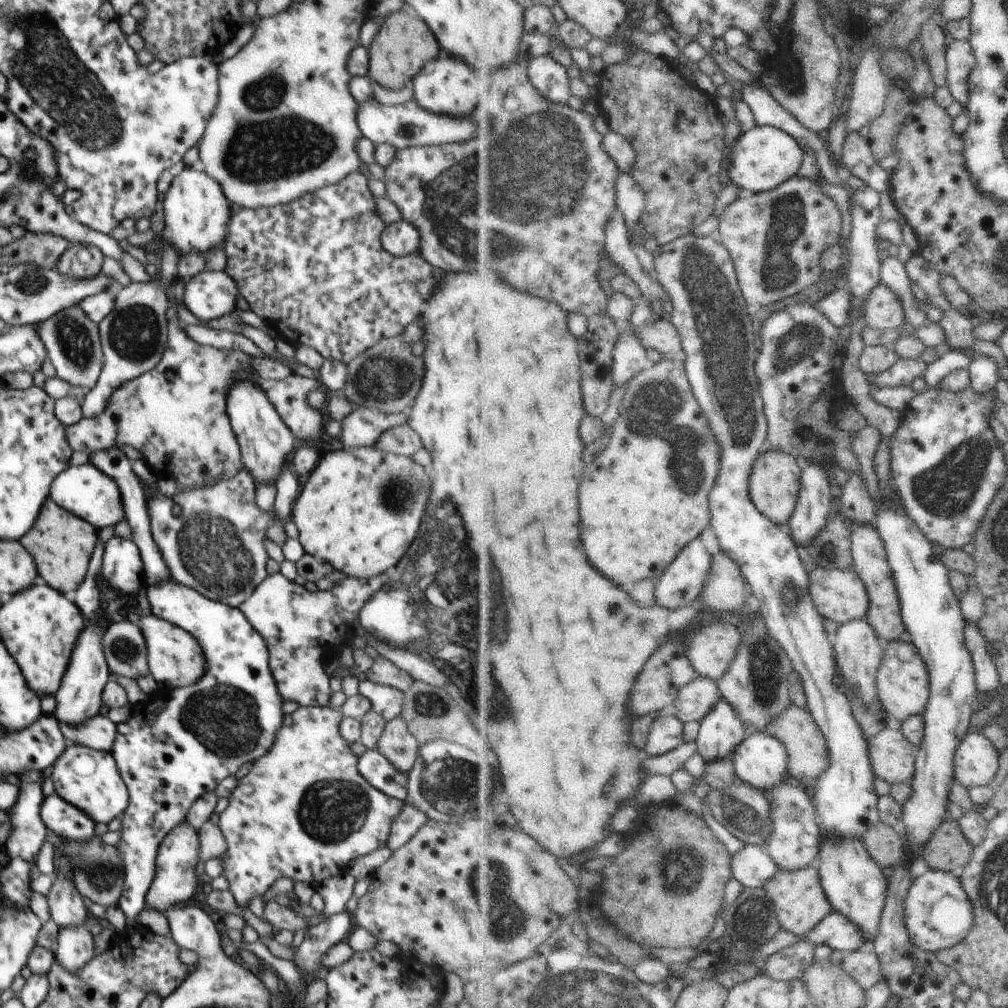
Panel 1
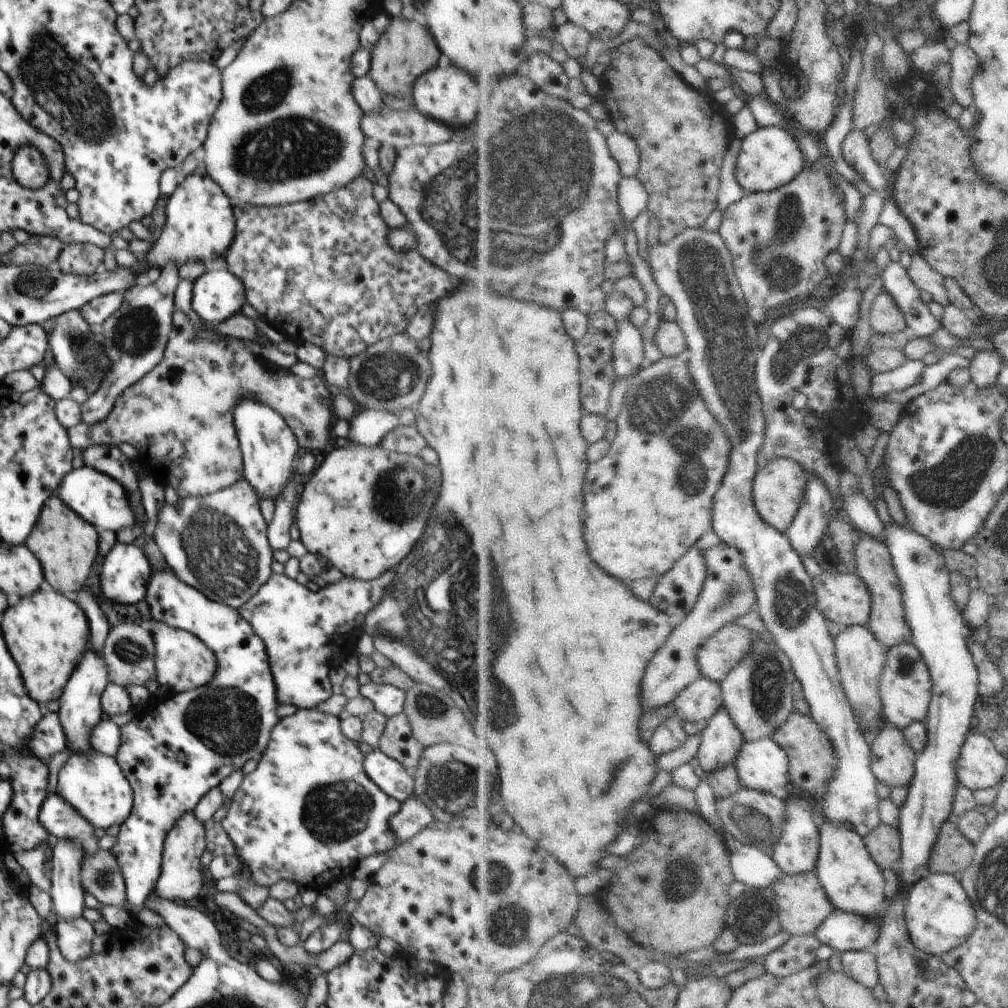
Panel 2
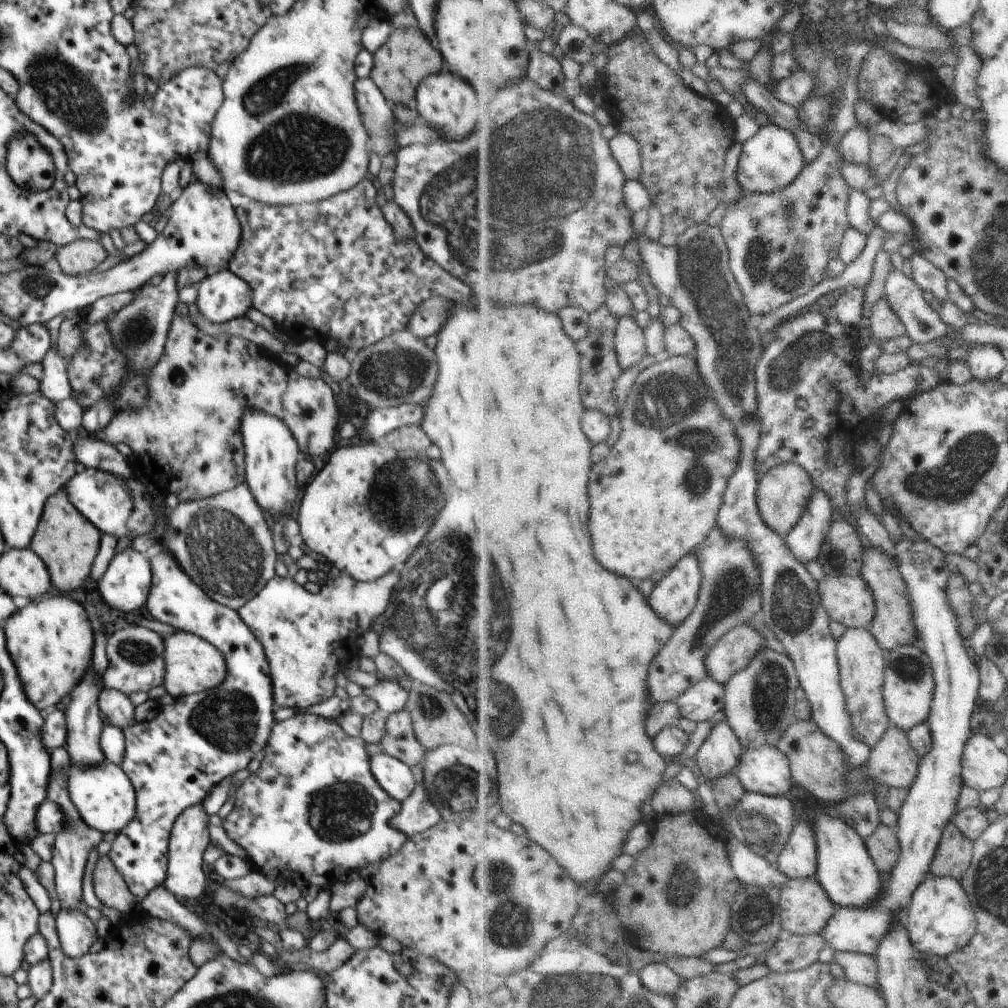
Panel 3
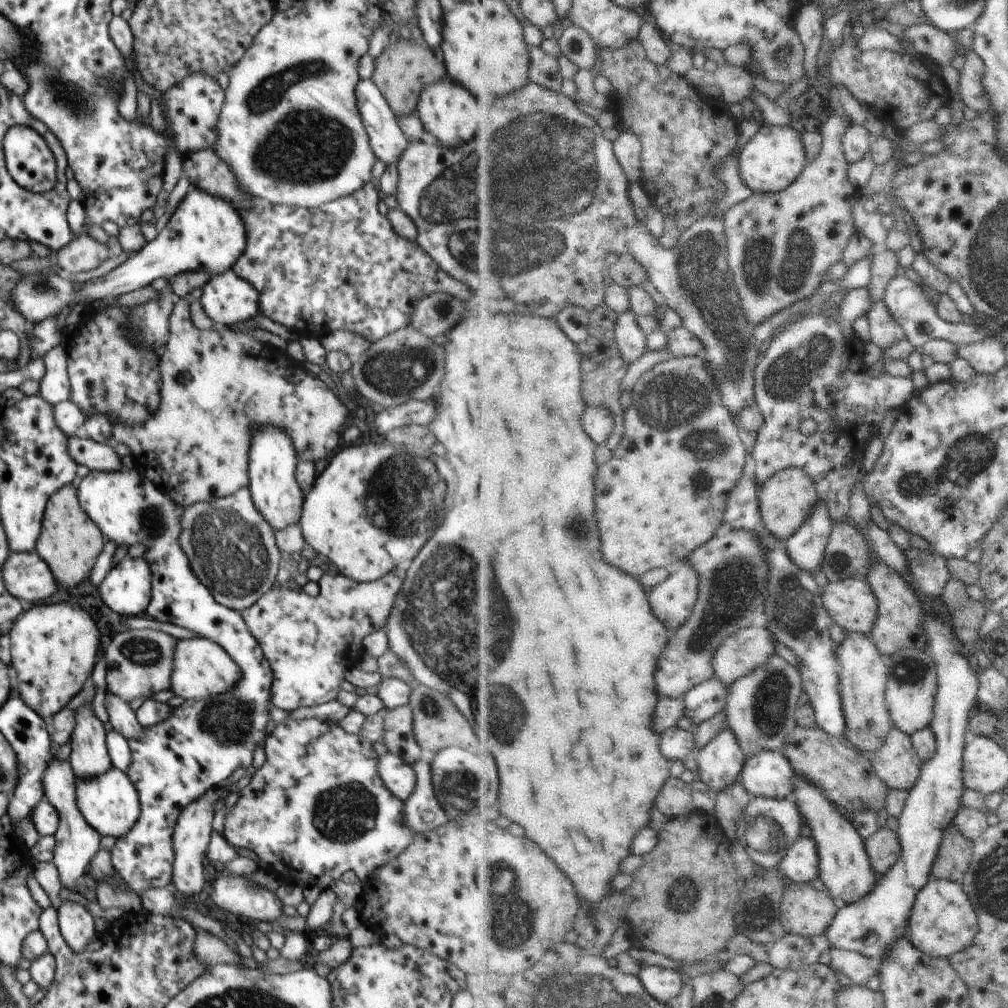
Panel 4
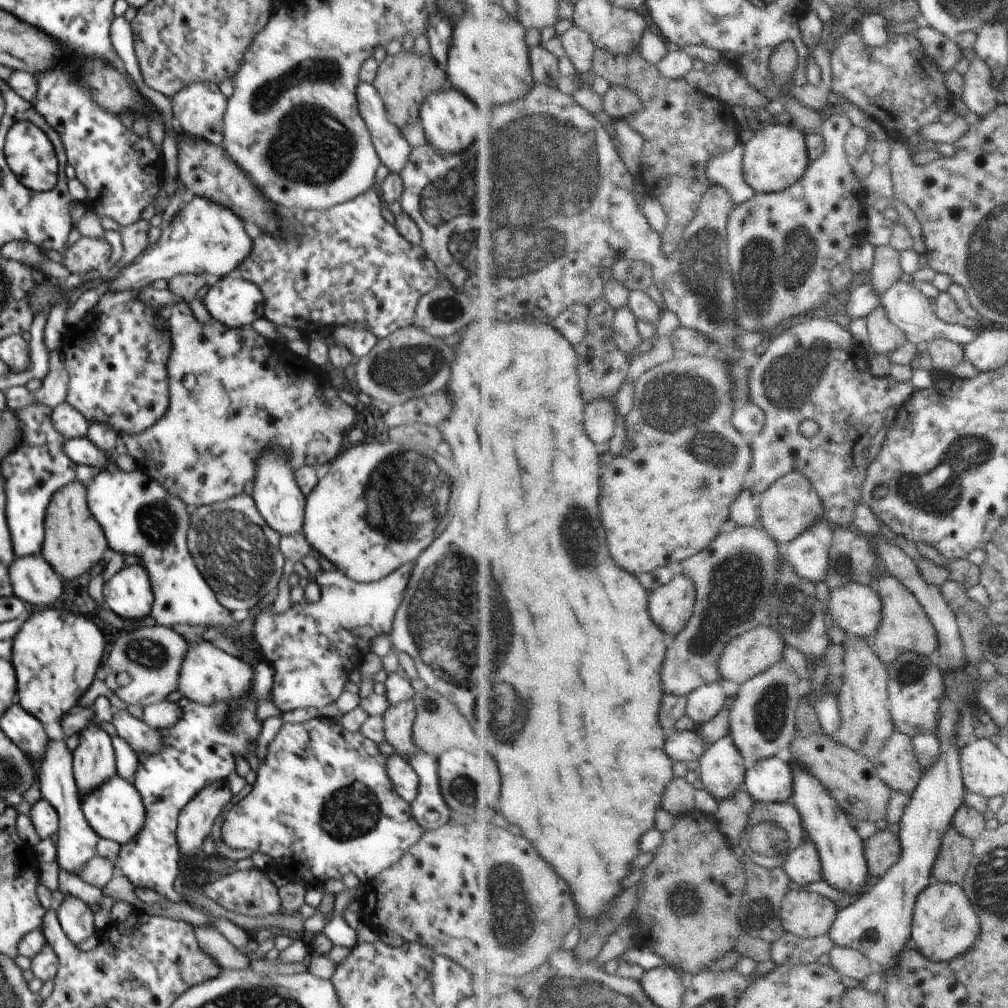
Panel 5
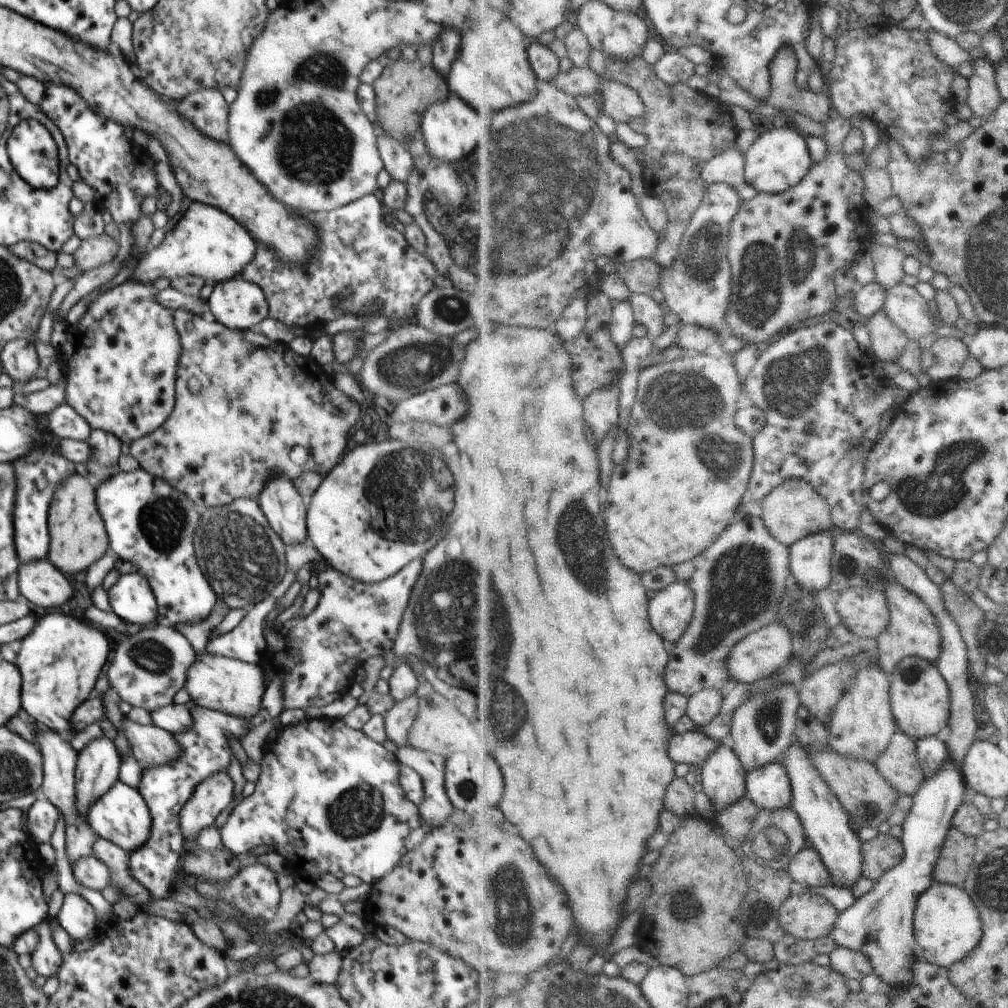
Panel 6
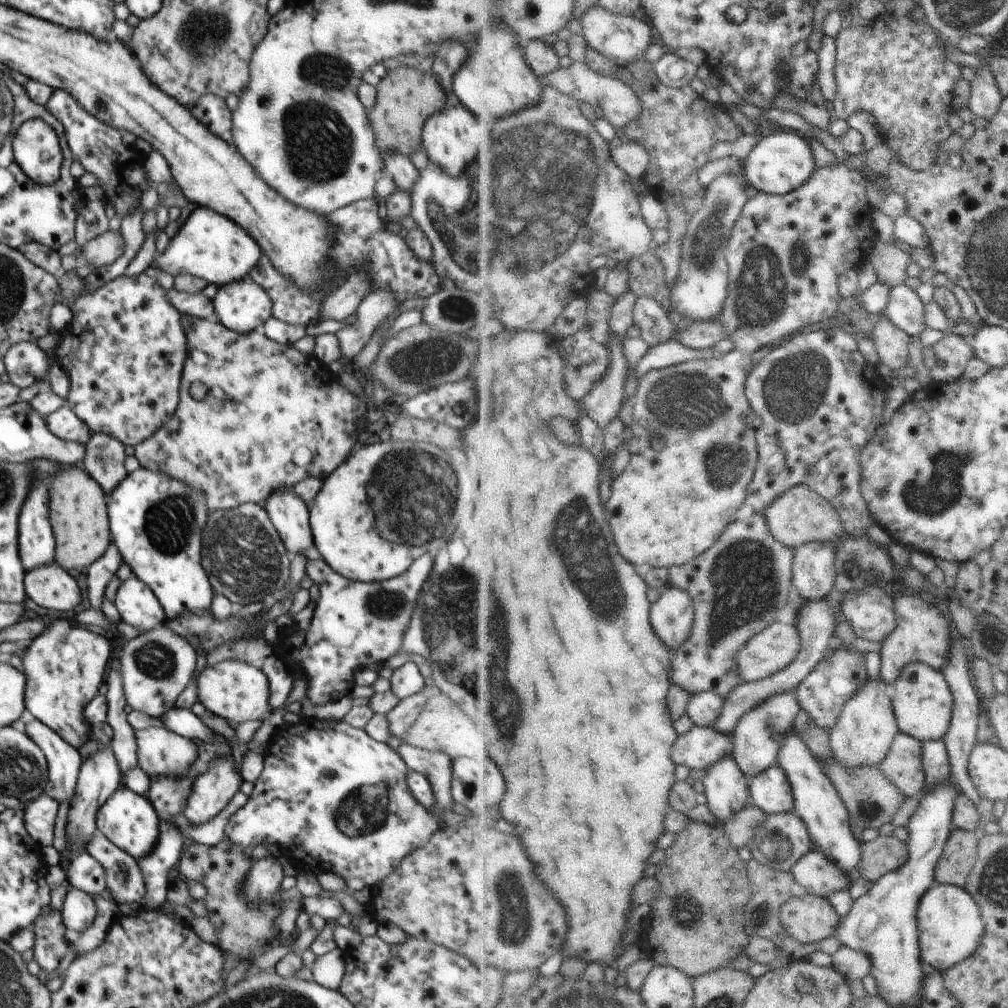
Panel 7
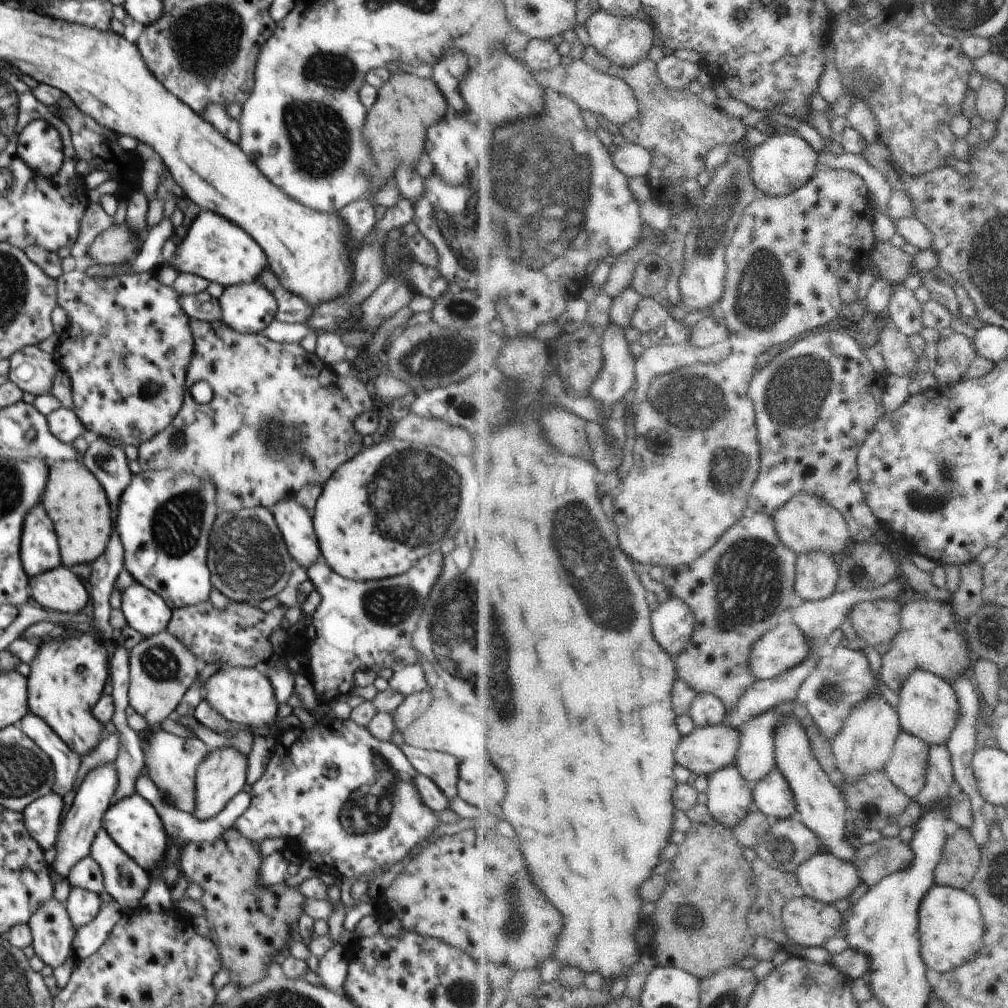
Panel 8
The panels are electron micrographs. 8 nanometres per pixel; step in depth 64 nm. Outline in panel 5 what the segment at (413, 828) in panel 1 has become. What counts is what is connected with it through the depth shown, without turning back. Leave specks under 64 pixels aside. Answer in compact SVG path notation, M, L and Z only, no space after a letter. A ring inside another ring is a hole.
M418 750L411 755L404 755L403 759L408 761L419 778L417 797L410 803L415 821L425 831L452 822L452 812L439 785L438 757Z

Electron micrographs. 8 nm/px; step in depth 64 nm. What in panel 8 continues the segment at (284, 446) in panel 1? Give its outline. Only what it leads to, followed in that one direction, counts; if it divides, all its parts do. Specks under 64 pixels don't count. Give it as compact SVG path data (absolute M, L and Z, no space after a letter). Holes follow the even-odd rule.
M295 498L280 501L275 504L275 508L272 514L287 544L288 552L298 566L307 570L322 555L311 514Z

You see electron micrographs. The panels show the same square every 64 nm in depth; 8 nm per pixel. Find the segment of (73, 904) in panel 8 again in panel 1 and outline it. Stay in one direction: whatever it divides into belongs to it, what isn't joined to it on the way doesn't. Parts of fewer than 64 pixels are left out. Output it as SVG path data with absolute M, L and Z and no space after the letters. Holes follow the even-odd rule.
M86 920L79 925L60 927L56 938L55 960L70 972L76 972L89 963L95 954L92 933L86 928Z

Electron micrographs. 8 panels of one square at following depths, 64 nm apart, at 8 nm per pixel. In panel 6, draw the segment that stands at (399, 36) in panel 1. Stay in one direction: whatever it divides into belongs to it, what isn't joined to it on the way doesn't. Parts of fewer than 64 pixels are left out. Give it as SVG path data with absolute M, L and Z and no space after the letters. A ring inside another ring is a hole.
M393 61L385 67L378 80L373 82L377 102L375 124L386 133L407 144L420 128L425 110L439 100L446 100L450 95L446 80L434 70L434 65L423 66L416 62Z

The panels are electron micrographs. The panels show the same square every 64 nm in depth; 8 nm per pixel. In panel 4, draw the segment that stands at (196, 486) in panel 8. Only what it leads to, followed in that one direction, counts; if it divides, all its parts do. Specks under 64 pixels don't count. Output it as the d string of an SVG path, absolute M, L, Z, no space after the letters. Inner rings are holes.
M90 471L90 473L76 480L78 486L79 503L88 518L98 526L106 540L118 546L134 546L144 544L147 546L146 560L151 568L151 596L150 604L145 614L152 619L191 630L201 637L218 644L238 664L240 676L238 684L225 694L218 694L203 700L185 699L177 708L170 708L170 716L154 726L144 726L138 740L127 740L130 748L130 768L126 774L138 792L140 802L140 818L126 832L126 836L116 839L114 848L110 849L111 866L126 882L126 886L139 895L150 888L167 888L172 880L172 864L174 864L174 848L172 834L176 826L177 817L186 806L198 800L214 787L221 787L229 776L238 768L247 769L253 762L253 756L260 745L265 744L266 727L270 721L268 705L271 703L271 689L273 674L270 664L264 657L264 652L256 638L246 627L241 614L218 604L210 594L210 590L196 578L190 570L188 556L180 548L180 516L181 508L168 495L160 491L149 473L139 474L138 471Z

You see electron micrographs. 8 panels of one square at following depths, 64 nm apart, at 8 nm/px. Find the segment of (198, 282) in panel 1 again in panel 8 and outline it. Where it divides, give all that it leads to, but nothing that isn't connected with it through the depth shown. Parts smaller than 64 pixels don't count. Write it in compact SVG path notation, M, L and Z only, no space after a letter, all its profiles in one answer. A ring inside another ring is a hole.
M262 282L225 287L219 296L222 322L239 333L262 333L276 319L278 303Z

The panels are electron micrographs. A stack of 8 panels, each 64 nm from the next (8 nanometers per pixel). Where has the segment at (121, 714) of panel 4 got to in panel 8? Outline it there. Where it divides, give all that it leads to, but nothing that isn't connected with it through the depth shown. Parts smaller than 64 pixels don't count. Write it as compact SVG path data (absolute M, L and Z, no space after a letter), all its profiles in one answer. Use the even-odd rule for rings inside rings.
M163 730L149 735L148 741L142 741L145 754L145 768L148 767L150 778L164 797L172 804L187 813L196 810L196 775L198 765L209 753L205 742L198 737L182 738Z

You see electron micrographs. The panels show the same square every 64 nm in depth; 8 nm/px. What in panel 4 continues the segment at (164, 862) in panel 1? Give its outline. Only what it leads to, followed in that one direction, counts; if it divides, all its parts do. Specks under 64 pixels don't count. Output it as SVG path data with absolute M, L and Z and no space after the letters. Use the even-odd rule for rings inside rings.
M221 787L208 790L202 798L194 800L190 806L186 806L177 817L174 833L172 834L172 846L174 848L174 864L172 864L172 880L169 888L189 896L199 894L203 890L204 883L204 856L207 853L212 834L212 820L214 819L214 804L220 798L227 798L229 792Z

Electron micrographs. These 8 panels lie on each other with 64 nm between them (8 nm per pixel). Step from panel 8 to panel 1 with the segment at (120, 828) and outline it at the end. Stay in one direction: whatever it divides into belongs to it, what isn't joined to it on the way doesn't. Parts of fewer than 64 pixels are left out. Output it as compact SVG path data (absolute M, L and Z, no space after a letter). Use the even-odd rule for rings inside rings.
M68 743L53 767L51 776L55 794L85 812L95 824L108 824L123 816L129 804L129 792L111 752Z

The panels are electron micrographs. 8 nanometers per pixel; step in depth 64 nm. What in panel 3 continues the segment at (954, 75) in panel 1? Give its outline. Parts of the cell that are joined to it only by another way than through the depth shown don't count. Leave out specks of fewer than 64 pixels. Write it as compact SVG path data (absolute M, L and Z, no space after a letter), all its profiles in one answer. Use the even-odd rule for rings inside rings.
M970 46L957 47L954 53L958 57L958 62L954 66L955 78L951 95L965 108L972 108L980 114L982 102L977 79L981 75L981 67L984 64L977 52Z

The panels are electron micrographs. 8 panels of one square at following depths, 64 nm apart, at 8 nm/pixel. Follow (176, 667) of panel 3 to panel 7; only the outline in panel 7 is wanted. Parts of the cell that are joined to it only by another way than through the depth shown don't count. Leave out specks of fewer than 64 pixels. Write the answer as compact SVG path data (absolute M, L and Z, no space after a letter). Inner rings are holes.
M232 659L208 667L198 676L198 698L206 709L234 726L248 720L263 720L273 708L269 703L269 682L261 669Z

